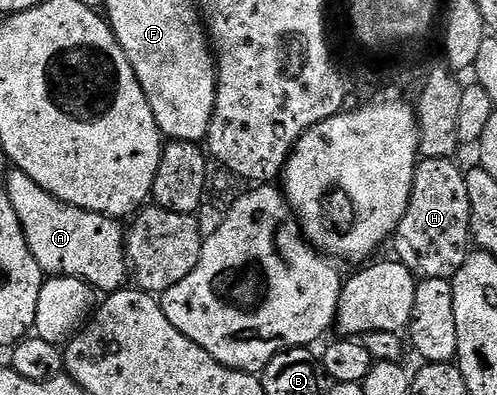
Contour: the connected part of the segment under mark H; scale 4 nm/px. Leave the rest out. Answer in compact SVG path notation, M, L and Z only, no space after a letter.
M426 157L417 164L406 215L402 215L390 241L396 248L395 260L401 261L420 281L449 280L470 252L470 195L466 195L465 170L456 163L451 157Z

